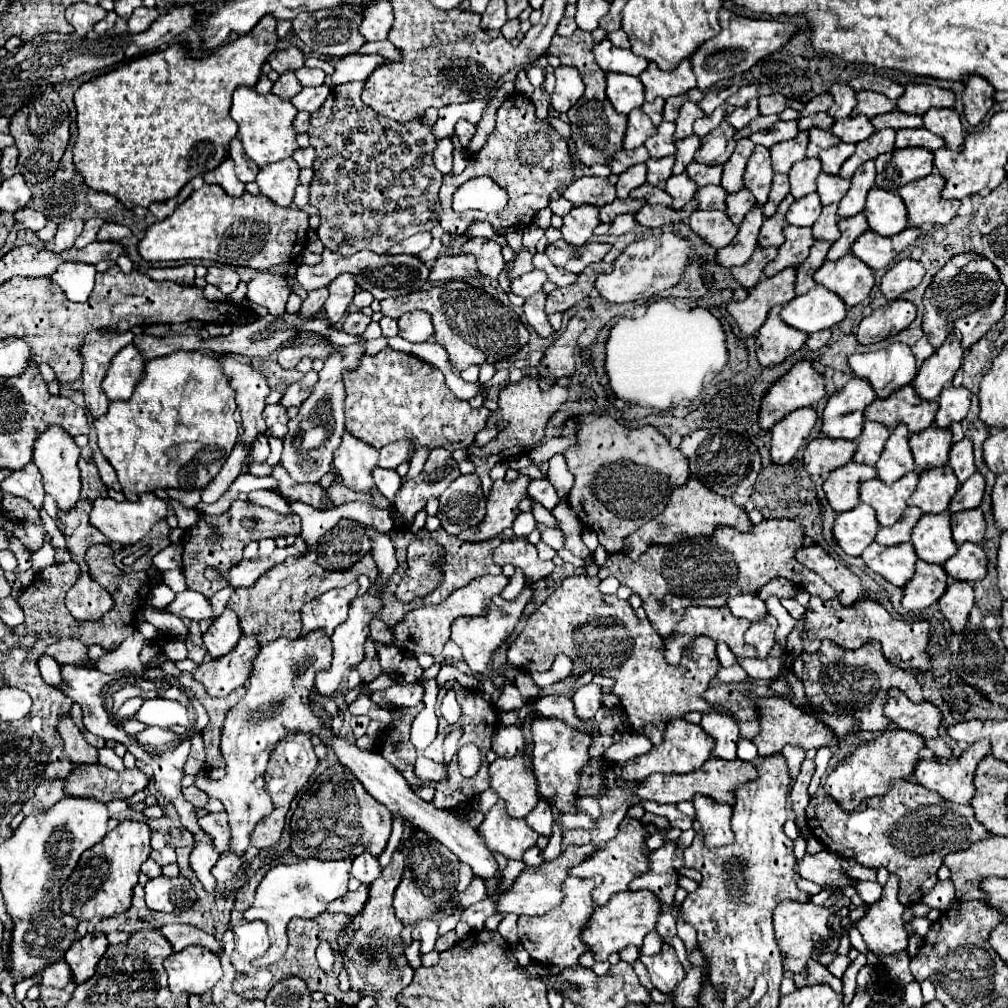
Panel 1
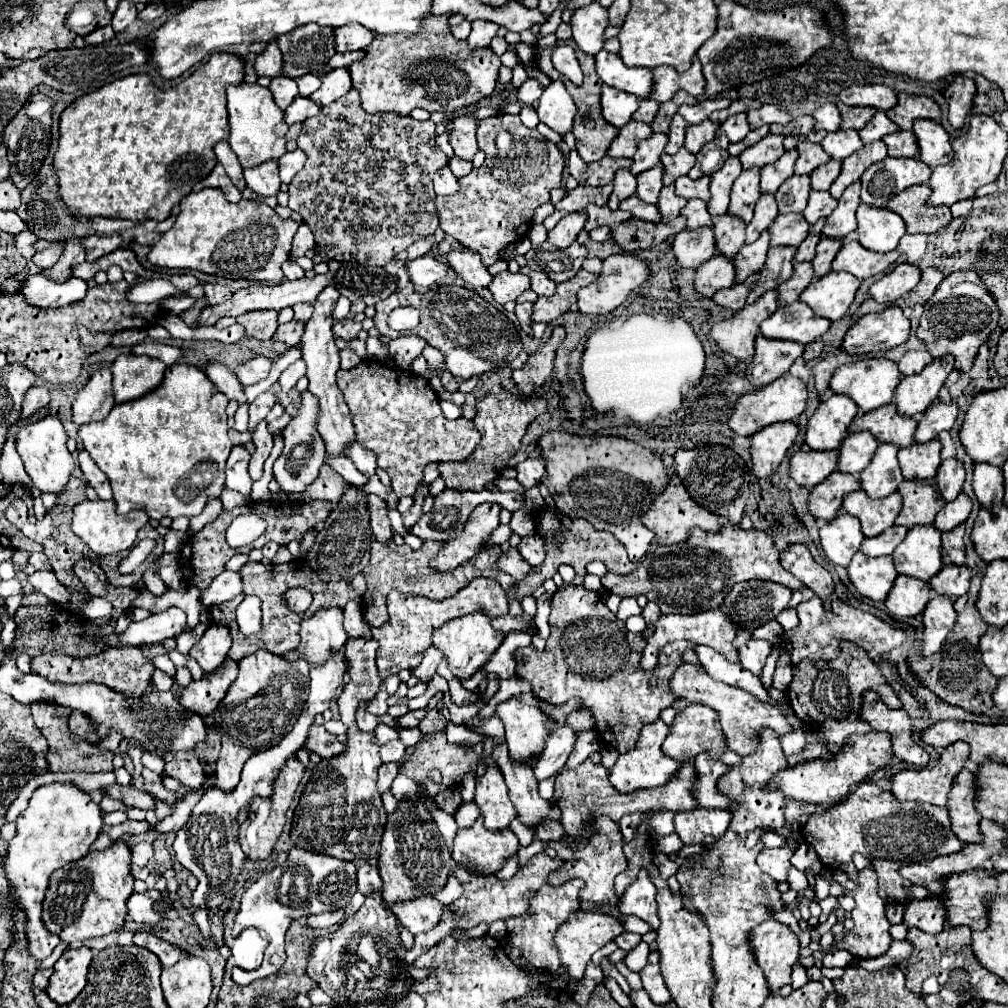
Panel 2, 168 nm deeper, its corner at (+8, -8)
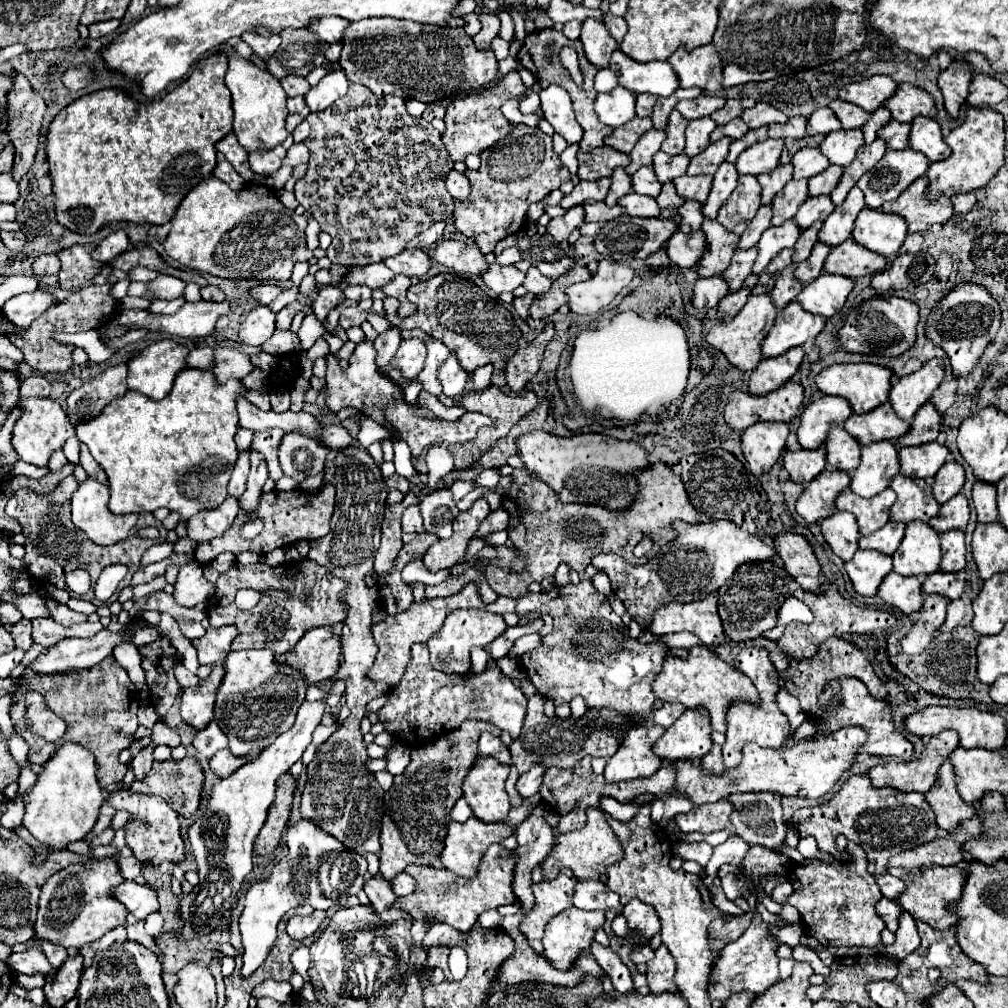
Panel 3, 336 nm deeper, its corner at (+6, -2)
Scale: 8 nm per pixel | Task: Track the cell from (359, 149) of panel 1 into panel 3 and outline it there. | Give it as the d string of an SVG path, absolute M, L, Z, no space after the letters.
M350 84L346 96L340 98L336 104L332 104L332 108L326 108L326 112L312 112L306 120L312 126L310 136L304 140L304 144L310 148L310 162L308 162L310 168L308 168L308 174L302 180L296 182L294 194L296 194L296 200L312 214L312 218L316 222L320 222L322 232L328 232L332 236L332 244L326 250L326 254L332 260L332 264L340 264L340 266L350 266L352 268L352 266L366 266L366 264L372 264L372 262L382 262L384 258L400 254L408 246L408 242L412 238L416 238L426 228L430 228L434 222L448 220L452 216L454 200L452 200L452 196L448 196L448 190L446 190L444 182L446 182L446 176L452 170L454 162L448 160L448 152L444 152L444 144L440 140L438 130L434 130L434 126L430 122L410 116L406 112L406 100L402 96L374 96L362 84Z

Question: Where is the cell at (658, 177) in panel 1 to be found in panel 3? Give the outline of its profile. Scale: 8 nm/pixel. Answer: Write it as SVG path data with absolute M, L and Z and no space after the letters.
M642 166L632 176L632 190L636 194L644 194L644 196L656 198L660 194L660 188L662 188L662 184L656 180L656 174L654 174L652 166Z

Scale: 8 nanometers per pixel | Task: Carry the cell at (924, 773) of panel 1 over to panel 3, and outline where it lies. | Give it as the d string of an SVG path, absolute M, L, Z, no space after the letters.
M944 730L936 736L932 736L926 742L920 756L916 756L914 760L908 760L908 762L904 762L904 760L902 762L894 762L894 760L880 762L880 764L876 764L868 770L868 778L876 788L890 786L890 788L896 788L896 790L902 790L902 792L920 792L920 794L924 794L924 792L928 792L928 788L932 788L932 784L936 782L936 772L938 772L940 764L944 760L948 760L948 752L952 752L952 748L956 748L956 746L958 746L956 732Z

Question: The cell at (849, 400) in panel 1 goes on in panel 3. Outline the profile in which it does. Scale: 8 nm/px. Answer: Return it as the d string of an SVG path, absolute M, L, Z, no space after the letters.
M822 396L808 404L800 414L800 426L796 438L804 450L816 450L822 446L824 436L836 424L842 424L852 414L852 408L840 396Z

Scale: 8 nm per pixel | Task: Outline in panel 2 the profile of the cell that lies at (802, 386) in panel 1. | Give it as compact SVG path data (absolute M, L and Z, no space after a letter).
M786 372L776 382L770 382L768 386L762 386L752 394L742 396L738 400L738 406L736 406L734 414L728 420L728 426L740 436L752 436L752 434L756 434L758 430L762 430L768 424L784 422L784 420L796 420L804 412L806 398L808 398L806 384L800 378L796 378L790 372Z

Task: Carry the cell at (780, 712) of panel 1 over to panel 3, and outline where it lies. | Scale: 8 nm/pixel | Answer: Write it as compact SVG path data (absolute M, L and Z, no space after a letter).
M706 646L688 648L688 658L680 658L680 656L668 652L664 666L660 670L660 676L656 676L656 680L652 684L652 692L662 702L680 702L692 710L696 710L698 706L706 708L710 714L712 730L722 732L722 734L726 728L728 706L734 700L758 704L758 692L756 692L756 686L752 684L752 680L748 680L748 676L740 674L732 664L726 664L724 660L720 660Z

